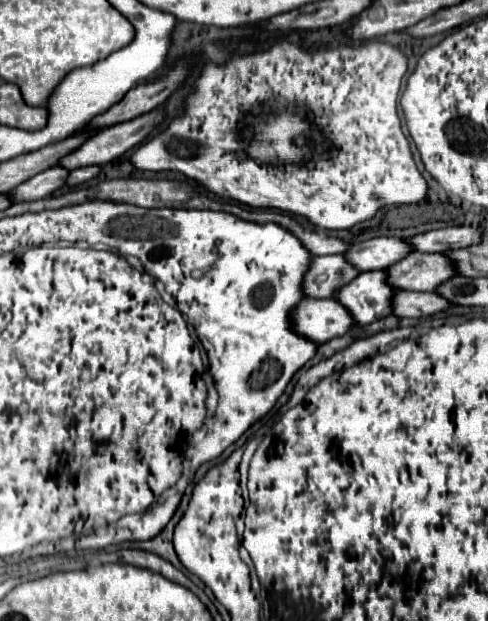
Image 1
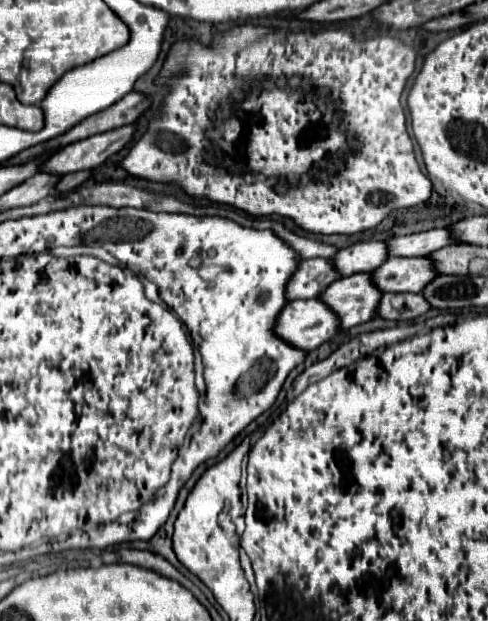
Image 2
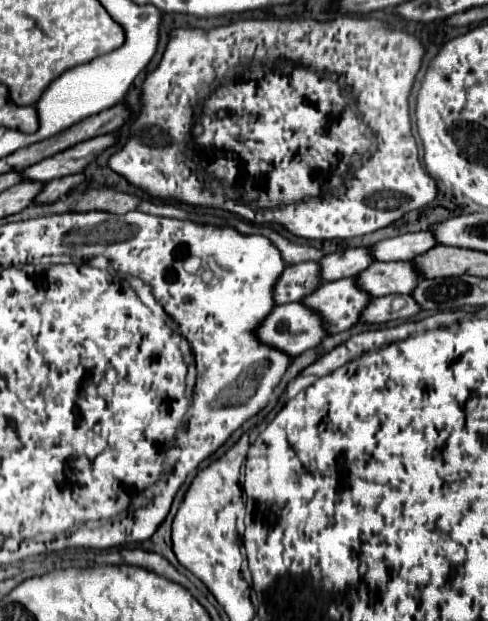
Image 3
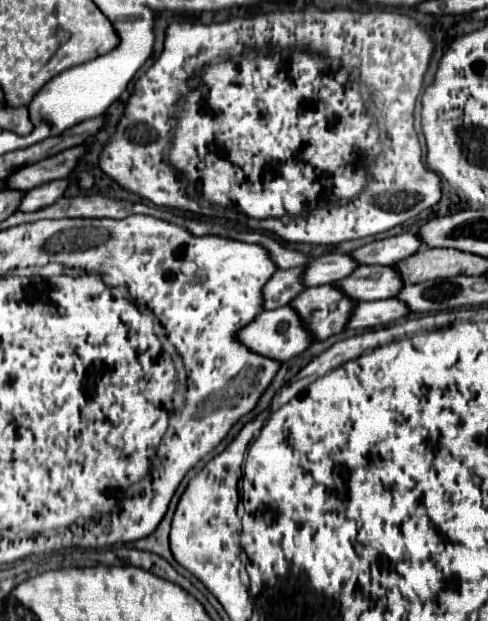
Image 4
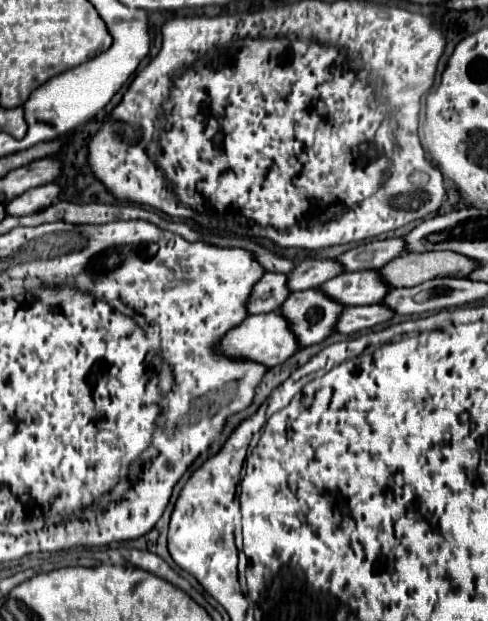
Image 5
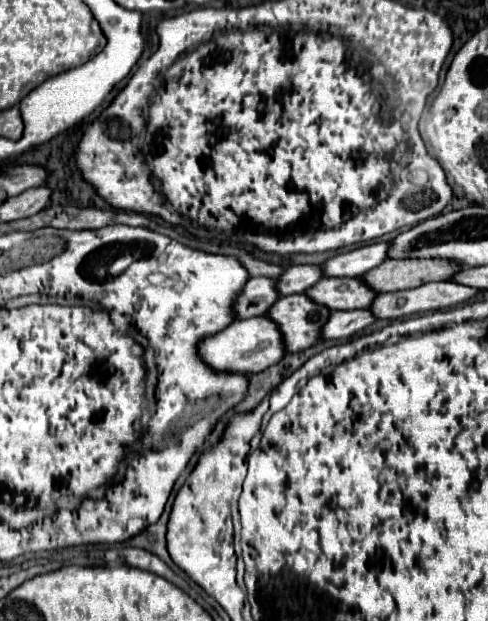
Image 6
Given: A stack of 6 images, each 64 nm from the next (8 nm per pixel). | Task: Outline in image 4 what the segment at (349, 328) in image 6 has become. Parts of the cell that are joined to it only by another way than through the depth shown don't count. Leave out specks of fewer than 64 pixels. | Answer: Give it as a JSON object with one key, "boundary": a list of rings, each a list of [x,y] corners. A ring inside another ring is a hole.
{"boundary":[[[386,298],[386,300],[376,300],[376,302],[360,302],[358,306],[354,306],[346,328],[350,328],[350,330],[374,328],[380,324],[394,322],[406,314],[408,314],[408,308],[396,298]]]}

